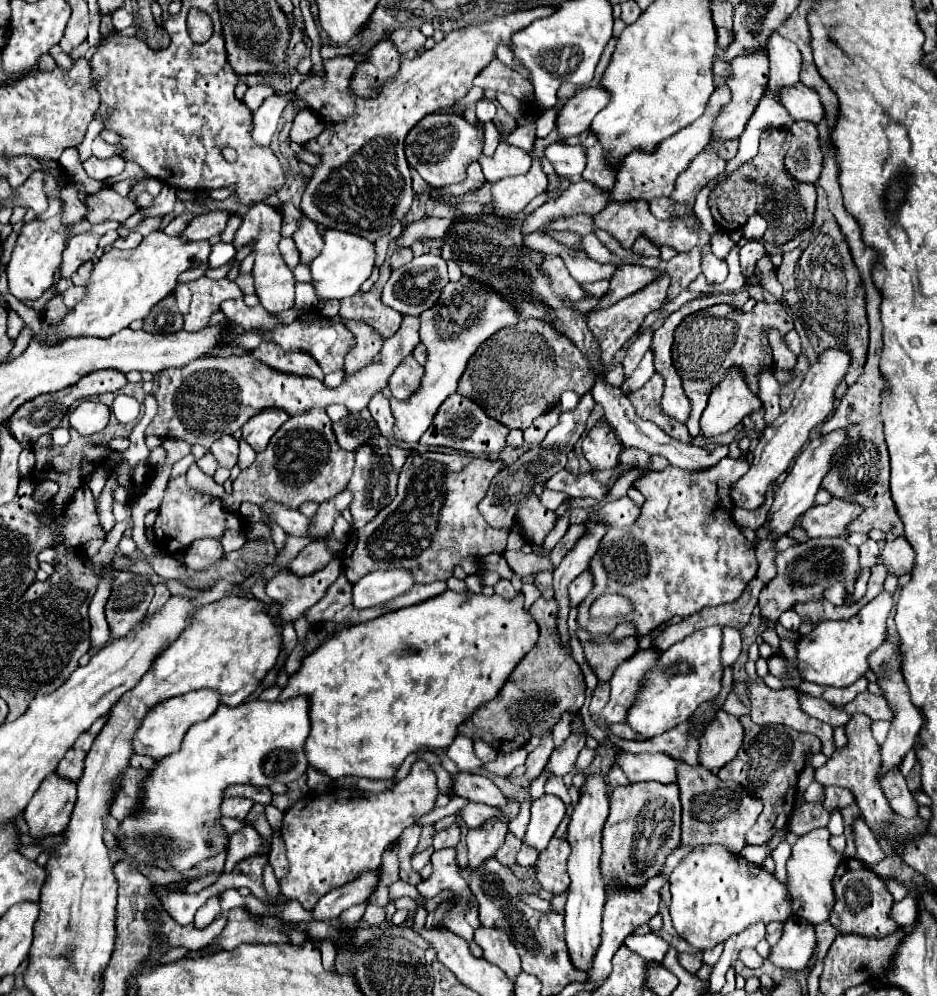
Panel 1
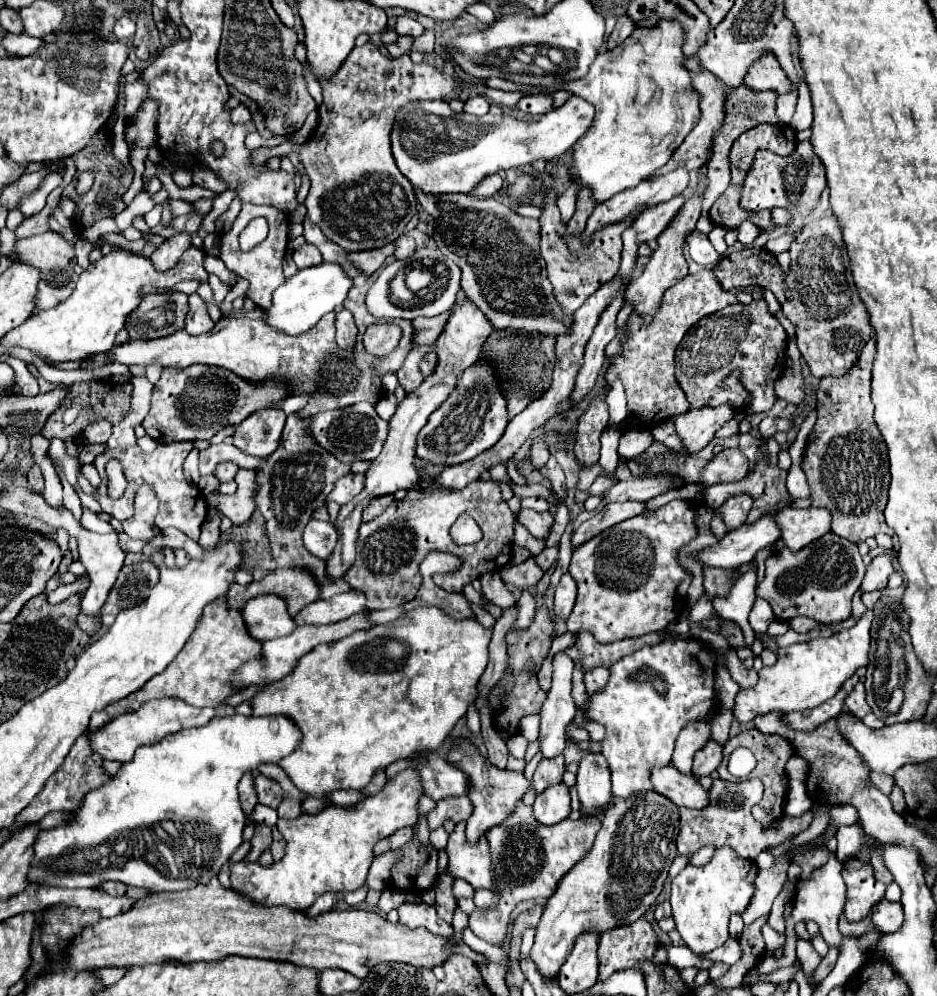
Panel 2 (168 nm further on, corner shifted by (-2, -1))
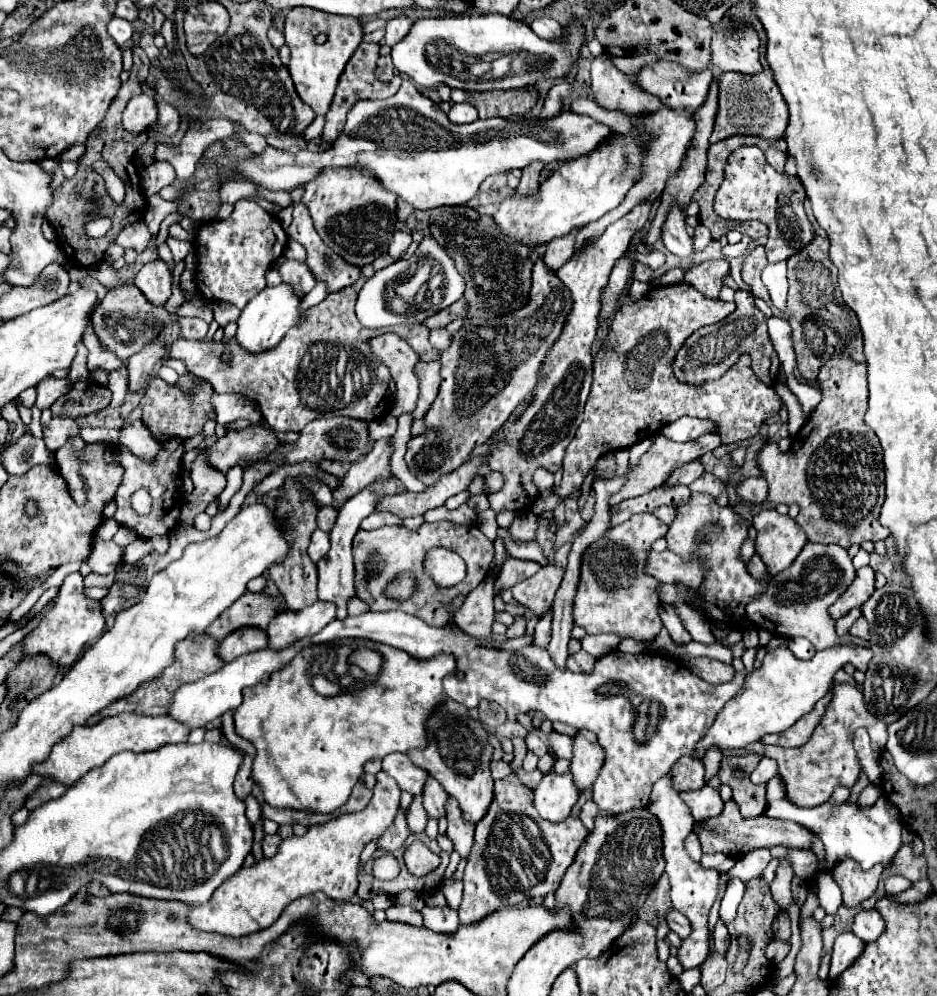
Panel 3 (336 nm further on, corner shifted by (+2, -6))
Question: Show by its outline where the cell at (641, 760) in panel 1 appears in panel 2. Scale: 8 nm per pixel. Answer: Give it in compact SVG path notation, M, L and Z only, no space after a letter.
M675 766L651 768L651 784L663 796L669 796L677 806L701 808L707 802L707 790L689 774L681 774Z

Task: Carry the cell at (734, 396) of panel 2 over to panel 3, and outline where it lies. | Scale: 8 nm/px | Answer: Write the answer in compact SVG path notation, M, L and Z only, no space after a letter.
M677 283L653 287L637 301L633 301L629 293L623 293L619 305L593 361L595 373L583 411L583 423L565 449L563 479L561 485L553 489L561 497L581 489L585 475L607 451L627 449L641 439L655 437L665 425L683 415L713 421L723 443L737 443L755 437L761 423L783 407L775 389L755 377L749 355L741 355L723 377L701 385L679 383L673 375L671 365L685 339L705 325L723 321L735 311L735 303L709 299L693 285Z

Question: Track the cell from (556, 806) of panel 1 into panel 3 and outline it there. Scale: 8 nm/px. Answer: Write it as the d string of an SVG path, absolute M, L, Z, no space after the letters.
M547 773L543 775L539 787L535 789L535 807L539 811L539 815L547 821L561 821L561 819L567 819L573 805L577 803L579 799L579 787L573 783L573 775L571 773Z

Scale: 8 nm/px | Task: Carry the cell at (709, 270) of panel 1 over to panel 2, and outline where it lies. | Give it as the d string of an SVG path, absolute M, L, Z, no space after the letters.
M689 234L687 246L689 246L689 256L691 256L697 264L701 264L701 266L705 266L705 268L717 266L717 264L721 262L721 258L723 258L705 236Z

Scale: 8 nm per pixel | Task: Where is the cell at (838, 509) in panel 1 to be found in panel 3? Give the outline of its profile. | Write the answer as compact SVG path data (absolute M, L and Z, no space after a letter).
M775 509L759 511L751 523L757 531L755 553L763 559L771 575L787 569L807 543L797 523L789 515L779 515Z

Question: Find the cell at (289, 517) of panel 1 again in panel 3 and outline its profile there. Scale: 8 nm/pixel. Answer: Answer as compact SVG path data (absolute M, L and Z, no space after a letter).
M317 529L313 535L311 535L311 543L309 543L309 557L313 561L319 561L327 555L329 551L329 533Z

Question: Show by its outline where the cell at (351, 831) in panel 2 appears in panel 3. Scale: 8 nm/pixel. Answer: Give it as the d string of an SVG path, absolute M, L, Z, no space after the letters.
M379 771L377 783L373 787L373 797L363 811L345 813L345 815L339 815L327 823L311 825L303 837L293 835L289 839L283 839L275 857L259 861L253 867L243 867L237 875L233 875L233 879L229 879L229 883L221 885L213 893L213 899L209 903L191 907L191 911L187 913L187 923L199 931L215 931L215 933L221 933L227 937L245 937L245 935L251 935L251 933L261 931L265 927L271 927L279 919L281 911L291 901L311 895L313 891L323 891L327 897L331 897L335 901L353 899L353 895L357 891L357 883L359 883L357 881L359 853L363 851L367 841L383 835L389 829L389 825L393 825L393 819L399 811L399 795L401 795L401 789L397 787L397 783L389 775L385 775L385 771Z

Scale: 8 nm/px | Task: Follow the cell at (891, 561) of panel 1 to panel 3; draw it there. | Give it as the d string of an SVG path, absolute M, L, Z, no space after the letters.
M867 565L867 567L861 567L855 575L855 581L849 585L849 589L829 607L829 615L831 619L839 619L843 615L847 615L853 607L859 607L863 605L875 591L873 587L875 583L875 571Z

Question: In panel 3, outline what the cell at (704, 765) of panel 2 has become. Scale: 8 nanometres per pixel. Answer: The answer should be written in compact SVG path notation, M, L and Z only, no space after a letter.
M679 759L673 767L671 767L671 783L673 789L683 793L683 791L695 791L701 789L705 785L703 781L705 775L705 767L703 761L699 759Z

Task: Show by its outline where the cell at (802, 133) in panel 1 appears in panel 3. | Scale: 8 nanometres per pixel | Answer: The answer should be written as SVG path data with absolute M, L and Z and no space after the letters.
M739 147L735 149L725 165L723 183L717 189L713 211L721 219L733 221L749 221L757 219L769 227L769 241L765 245L769 263L787 261L803 247L807 247L815 239L815 231L805 215L805 189L797 183L795 177L787 177L785 173L777 173L767 161L759 147Z

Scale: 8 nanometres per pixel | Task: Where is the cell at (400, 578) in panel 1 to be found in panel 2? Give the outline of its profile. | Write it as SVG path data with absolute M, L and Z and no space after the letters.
M349 590L345 594L337 594L329 600L319 598L317 602L305 606L301 614L295 616L299 626L303 624L335 624L353 614L367 610L367 596L361 590Z

